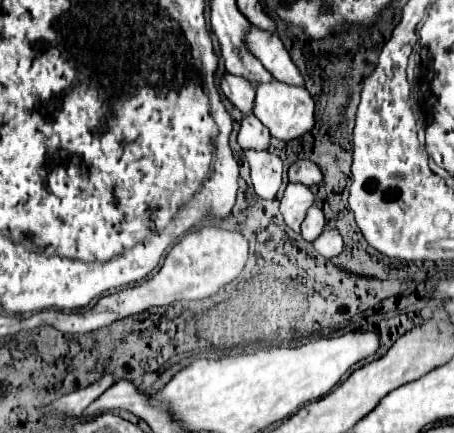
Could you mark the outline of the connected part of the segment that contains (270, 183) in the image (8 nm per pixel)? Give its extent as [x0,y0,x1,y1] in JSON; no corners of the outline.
[245,150,283,198]

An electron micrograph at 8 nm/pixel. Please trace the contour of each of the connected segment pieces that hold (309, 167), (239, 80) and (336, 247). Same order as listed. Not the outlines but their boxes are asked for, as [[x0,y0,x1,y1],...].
[[289,160,323,186],[219,72,255,116],[313,228,343,258]]

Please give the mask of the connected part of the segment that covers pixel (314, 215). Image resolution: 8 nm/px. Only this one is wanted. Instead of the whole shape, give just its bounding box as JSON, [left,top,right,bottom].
[301,206,325,242]

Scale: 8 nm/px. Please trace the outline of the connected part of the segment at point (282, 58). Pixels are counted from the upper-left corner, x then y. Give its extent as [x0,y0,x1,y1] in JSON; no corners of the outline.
[245,26,303,86]

